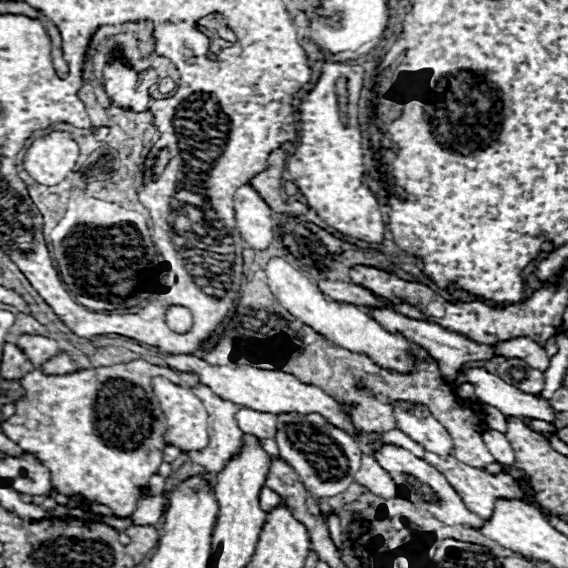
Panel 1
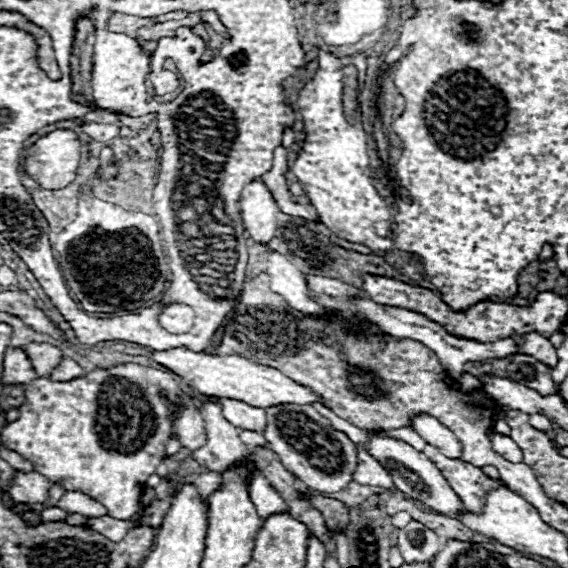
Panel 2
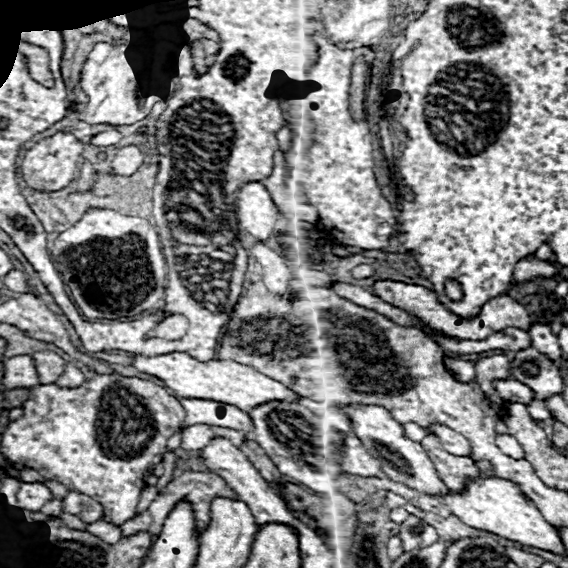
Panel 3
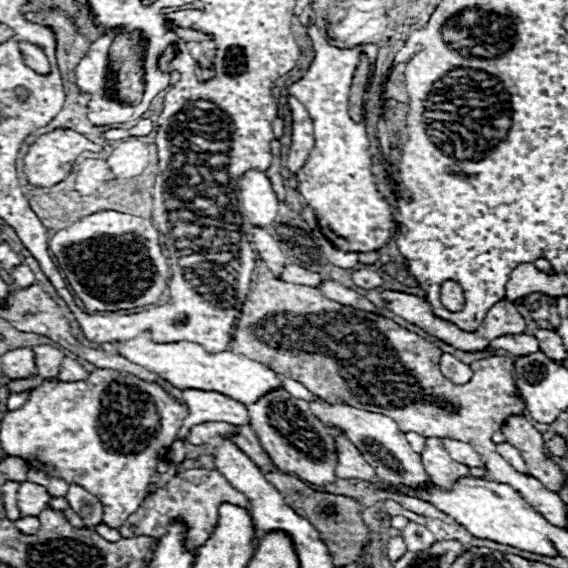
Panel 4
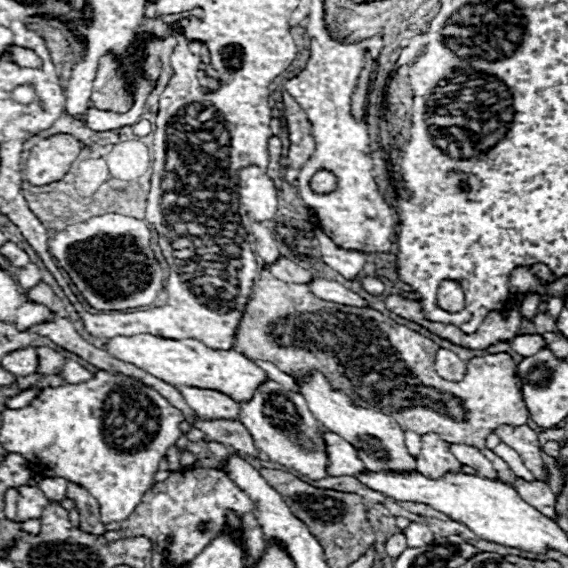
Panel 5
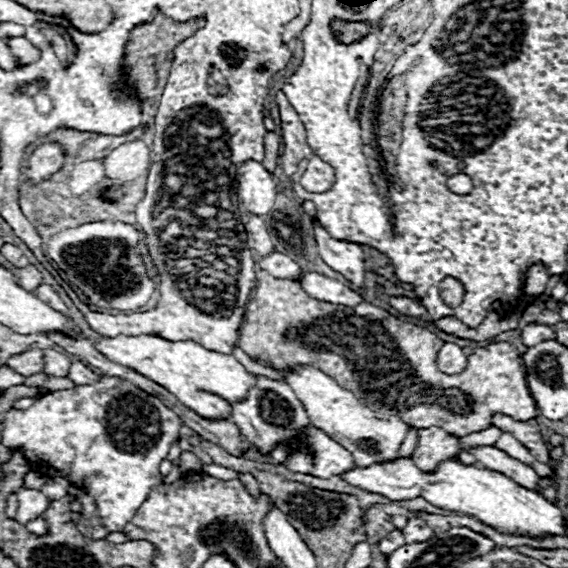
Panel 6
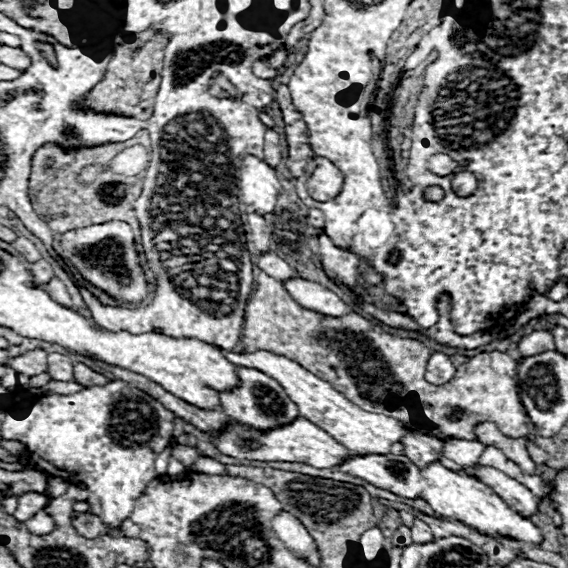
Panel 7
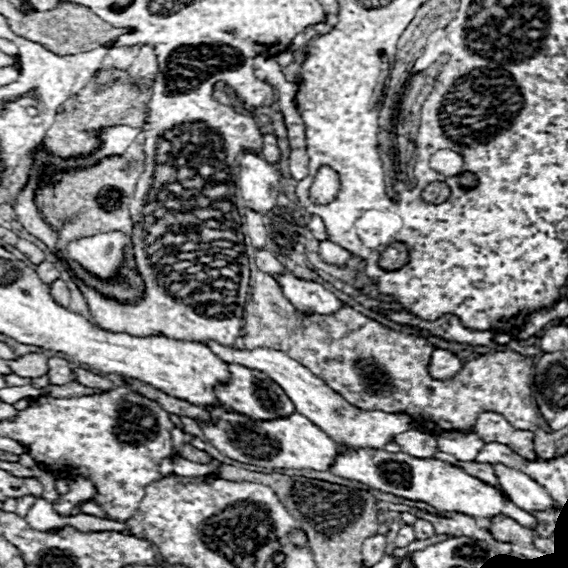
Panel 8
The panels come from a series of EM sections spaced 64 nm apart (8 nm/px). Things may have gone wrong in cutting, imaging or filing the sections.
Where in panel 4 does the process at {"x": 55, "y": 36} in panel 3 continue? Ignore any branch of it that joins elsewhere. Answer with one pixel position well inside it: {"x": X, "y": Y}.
{"x": 43, "y": 35}

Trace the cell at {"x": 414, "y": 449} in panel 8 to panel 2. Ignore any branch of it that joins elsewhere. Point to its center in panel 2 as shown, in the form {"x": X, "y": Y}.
{"x": 471, "y": 483}

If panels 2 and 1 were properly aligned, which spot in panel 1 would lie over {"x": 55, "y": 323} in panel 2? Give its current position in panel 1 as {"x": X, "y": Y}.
{"x": 49, "y": 315}

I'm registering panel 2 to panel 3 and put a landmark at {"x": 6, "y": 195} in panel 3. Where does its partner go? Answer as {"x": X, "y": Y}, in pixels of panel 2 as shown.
{"x": 7, "y": 191}

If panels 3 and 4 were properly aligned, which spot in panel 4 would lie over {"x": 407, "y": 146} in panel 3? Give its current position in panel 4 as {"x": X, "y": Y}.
{"x": 404, "y": 148}

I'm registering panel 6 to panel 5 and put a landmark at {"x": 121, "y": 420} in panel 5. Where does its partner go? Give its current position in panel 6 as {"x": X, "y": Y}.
{"x": 122, "y": 422}

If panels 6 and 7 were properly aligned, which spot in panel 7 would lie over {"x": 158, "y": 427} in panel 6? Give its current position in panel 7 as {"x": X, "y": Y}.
{"x": 156, "y": 426}

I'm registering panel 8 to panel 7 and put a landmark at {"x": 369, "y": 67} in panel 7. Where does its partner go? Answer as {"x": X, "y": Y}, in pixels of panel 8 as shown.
{"x": 378, "y": 63}

